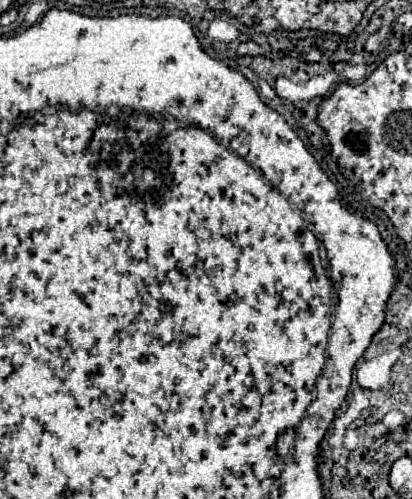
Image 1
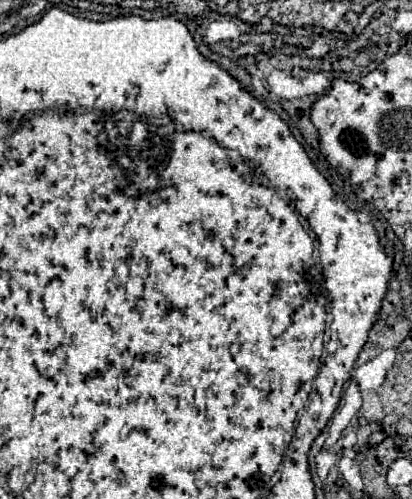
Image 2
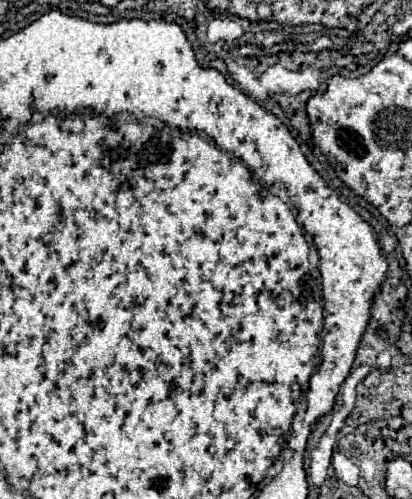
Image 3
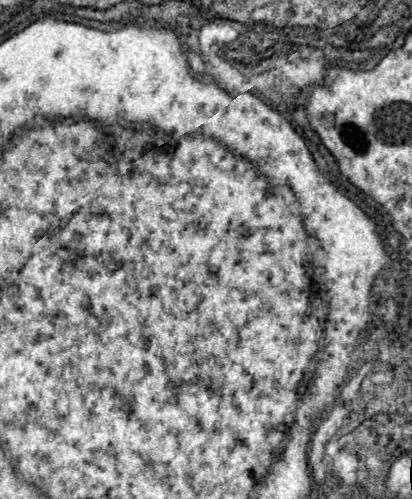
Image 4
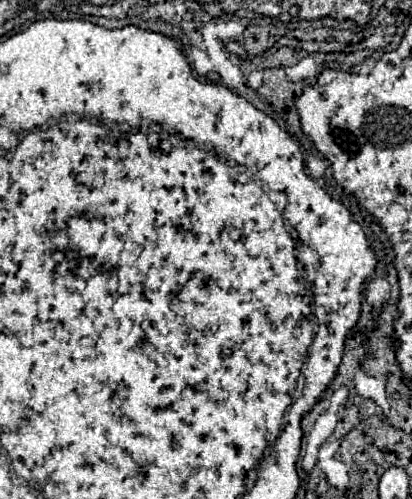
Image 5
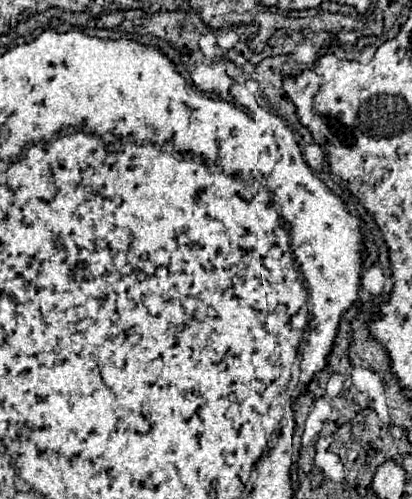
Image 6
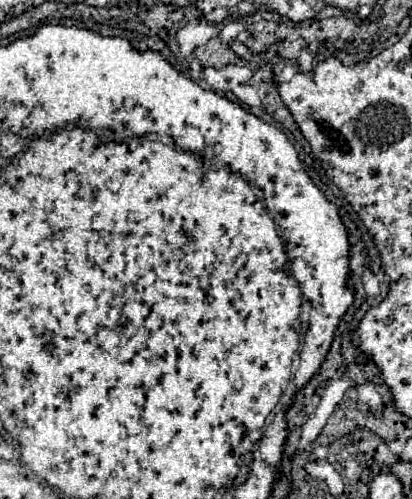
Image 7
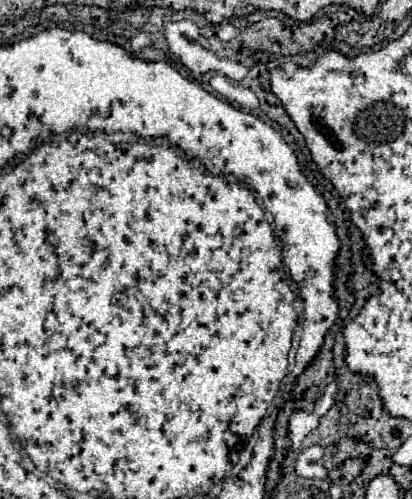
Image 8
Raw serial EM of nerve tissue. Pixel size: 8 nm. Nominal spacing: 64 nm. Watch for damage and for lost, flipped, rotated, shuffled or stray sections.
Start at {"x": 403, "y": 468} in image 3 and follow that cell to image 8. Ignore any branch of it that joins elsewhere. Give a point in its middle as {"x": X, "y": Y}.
{"x": 382, "y": 496}

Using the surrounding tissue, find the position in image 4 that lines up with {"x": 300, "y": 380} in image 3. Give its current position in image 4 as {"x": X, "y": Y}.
{"x": 306, "y": 376}

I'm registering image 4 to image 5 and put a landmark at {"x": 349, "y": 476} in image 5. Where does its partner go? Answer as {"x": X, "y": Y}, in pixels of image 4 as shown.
{"x": 355, "y": 472}

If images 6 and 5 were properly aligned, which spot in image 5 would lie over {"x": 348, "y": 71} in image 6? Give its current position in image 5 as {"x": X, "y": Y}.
{"x": 349, "y": 80}

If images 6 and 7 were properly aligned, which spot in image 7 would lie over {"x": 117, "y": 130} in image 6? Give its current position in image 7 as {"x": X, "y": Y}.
{"x": 116, "y": 121}

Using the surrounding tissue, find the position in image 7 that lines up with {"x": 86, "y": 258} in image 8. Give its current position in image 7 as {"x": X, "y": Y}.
{"x": 86, "y": 258}

